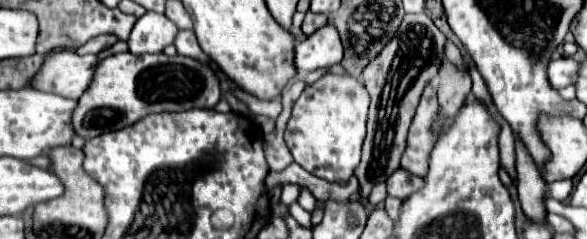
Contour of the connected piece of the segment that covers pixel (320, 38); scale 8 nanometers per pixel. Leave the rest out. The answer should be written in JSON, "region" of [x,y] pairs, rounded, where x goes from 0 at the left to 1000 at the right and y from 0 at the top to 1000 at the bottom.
{"region":[[[567,105],[547,113],[526,146],[516,180],[503,188],[503,289],[506,297],[537,297],[574,272],[584,247],[584,197],[578,138]]]}

